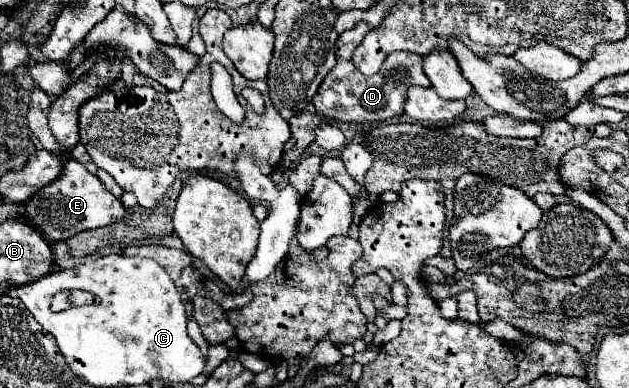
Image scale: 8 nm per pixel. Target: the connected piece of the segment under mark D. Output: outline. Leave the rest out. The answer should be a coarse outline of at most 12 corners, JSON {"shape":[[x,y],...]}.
{"shape":[[370,24],[336,40],[338,64],[312,98],[350,124],[404,114],[410,86],[430,86],[422,56],[394,52],[362,76],[352,54]]}

